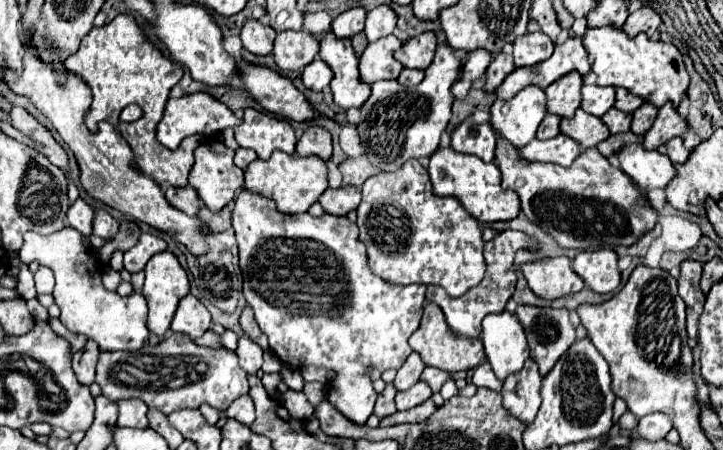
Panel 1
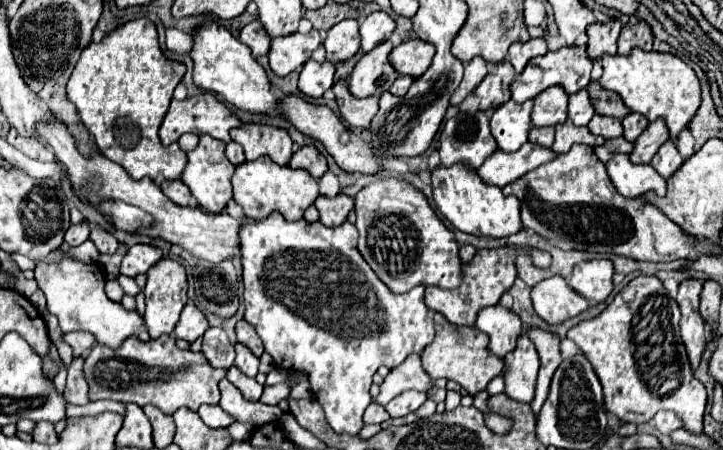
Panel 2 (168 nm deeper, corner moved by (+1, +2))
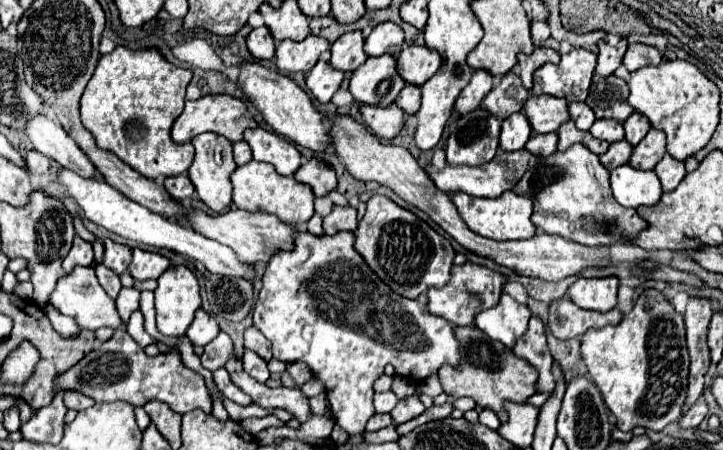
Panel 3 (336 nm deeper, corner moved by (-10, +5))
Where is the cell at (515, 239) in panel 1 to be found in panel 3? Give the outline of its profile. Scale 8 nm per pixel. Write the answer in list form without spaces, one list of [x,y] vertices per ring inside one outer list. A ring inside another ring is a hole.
[[[465,262],[463,266],[451,268],[451,280],[443,288],[427,290],[427,308],[433,316],[441,316],[447,322],[451,322],[453,326],[469,326],[469,324],[473,324],[473,318],[479,312],[483,312],[499,302],[503,284],[505,284],[505,278],[501,274],[495,274],[485,266]]]

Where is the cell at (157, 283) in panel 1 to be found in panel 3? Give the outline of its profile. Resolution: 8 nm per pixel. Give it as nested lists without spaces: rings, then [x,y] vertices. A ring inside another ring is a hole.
[[[171,266],[163,276],[159,276],[159,286],[155,290],[155,308],[157,308],[157,330],[163,336],[183,336],[191,326],[195,310],[201,306],[199,282],[187,266]]]

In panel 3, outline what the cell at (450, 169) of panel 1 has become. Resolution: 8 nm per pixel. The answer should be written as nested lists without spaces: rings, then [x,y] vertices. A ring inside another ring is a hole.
[[[457,192],[451,196],[455,202],[459,216],[475,234],[491,240],[527,240],[535,236],[535,226],[531,222],[533,204],[525,196],[517,196],[515,192],[503,192],[499,198],[473,198]]]

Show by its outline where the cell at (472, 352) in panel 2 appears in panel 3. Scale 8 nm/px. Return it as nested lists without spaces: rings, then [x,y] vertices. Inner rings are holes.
[[[475,326],[455,328],[455,336],[461,344],[461,368],[453,370],[449,366],[443,366],[439,370],[439,380],[443,384],[443,390],[453,400],[469,396],[477,402],[479,408],[489,408],[497,414],[499,422],[507,422],[505,402],[517,402],[525,404],[527,398],[535,394],[535,380],[537,372],[527,364],[525,360],[513,356],[513,352],[505,350],[501,342],[491,340],[485,332],[479,332]]]

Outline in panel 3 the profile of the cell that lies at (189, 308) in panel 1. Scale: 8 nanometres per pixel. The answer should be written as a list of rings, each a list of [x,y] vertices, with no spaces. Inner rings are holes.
[[[199,308],[199,310],[195,312],[193,324],[191,324],[189,330],[187,330],[187,338],[191,340],[191,344],[195,344],[195,346],[205,346],[205,344],[209,344],[217,334],[219,334],[219,324],[217,324],[217,320],[215,320],[211,314],[207,314],[205,310]]]

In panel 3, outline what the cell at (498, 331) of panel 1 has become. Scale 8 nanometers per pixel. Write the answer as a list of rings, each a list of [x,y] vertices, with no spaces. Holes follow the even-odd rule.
[[[503,294],[499,304],[479,312],[473,324],[481,332],[485,332],[491,340],[503,342],[505,346],[513,348],[515,340],[525,334],[529,318],[531,318],[531,312],[525,304],[519,304],[511,296]]]

